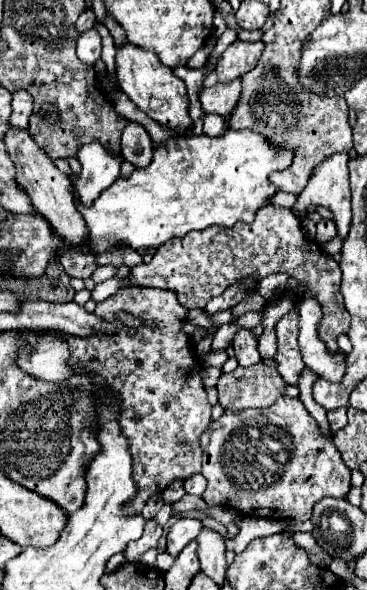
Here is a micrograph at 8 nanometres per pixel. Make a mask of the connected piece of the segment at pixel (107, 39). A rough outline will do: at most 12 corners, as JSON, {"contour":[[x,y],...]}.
{"contour":[[102,24],[94,28],[102,36],[102,60],[108,72],[114,76],[114,48],[108,28]]}

